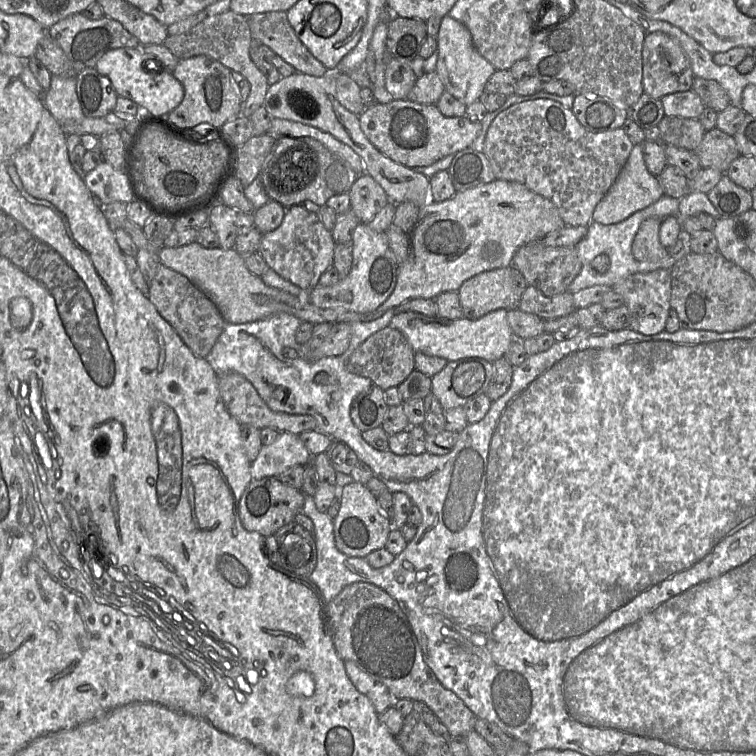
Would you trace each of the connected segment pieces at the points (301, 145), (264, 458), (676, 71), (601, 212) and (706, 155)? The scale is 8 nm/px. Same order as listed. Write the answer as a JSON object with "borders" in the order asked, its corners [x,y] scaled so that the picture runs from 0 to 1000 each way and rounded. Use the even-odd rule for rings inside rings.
{"borders":[[[[372,180],[365,183],[360,200],[352,208],[344,226],[344,234],[348,249],[357,265],[362,265],[374,274],[382,275],[389,271],[401,271],[401,269],[406,265],[413,266],[422,274],[429,272],[437,261],[462,254],[464,246],[474,234],[474,230],[467,225],[458,212],[437,201],[422,187],[411,181],[386,183],[382,180]],[[380,197],[386,198],[386,204],[384,206],[388,206],[390,200],[393,200],[397,205],[403,206],[407,201],[410,201],[411,197],[421,208],[421,230],[417,238],[402,250],[385,257],[372,257],[360,249],[354,237],[354,229],[360,216],[364,214],[372,201],[376,201]]],[[[370,571],[357,589],[347,589],[340,606],[332,611],[331,624],[335,634],[368,630],[389,615],[406,615],[413,607],[396,575]]],[[[877,42],[854,45],[849,62],[849,115],[865,131],[893,122],[915,119],[918,104],[911,75],[894,52]]],[[[837,192],[832,208],[815,239],[803,257],[788,271],[783,291],[798,298],[815,296],[868,267],[878,258],[869,234],[861,230],[853,218],[849,192]]],[[[948,168],[933,175],[918,201],[929,222],[947,222],[958,230],[966,217],[979,206],[971,181]]]]}

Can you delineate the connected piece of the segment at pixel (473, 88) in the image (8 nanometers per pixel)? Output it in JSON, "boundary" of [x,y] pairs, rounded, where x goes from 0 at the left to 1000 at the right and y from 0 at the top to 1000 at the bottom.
{"boundary":[[[595,20],[585,24],[585,30],[578,48],[579,81],[577,95],[587,111],[589,119],[615,139],[634,132],[642,120],[646,104],[656,91],[628,63],[624,48],[612,28],[603,26]]]}

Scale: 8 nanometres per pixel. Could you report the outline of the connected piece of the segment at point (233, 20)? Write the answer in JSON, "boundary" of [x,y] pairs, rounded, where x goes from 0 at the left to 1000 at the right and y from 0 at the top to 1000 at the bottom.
{"boundary":[[[307,13],[275,21],[249,41],[237,46],[222,46],[216,60],[237,79],[257,74],[275,74],[300,90],[323,101],[331,111],[331,123],[320,139],[319,152],[329,156],[344,140],[349,139],[356,115],[353,103],[339,89],[331,75],[331,62],[335,49],[328,32],[328,22]]]}

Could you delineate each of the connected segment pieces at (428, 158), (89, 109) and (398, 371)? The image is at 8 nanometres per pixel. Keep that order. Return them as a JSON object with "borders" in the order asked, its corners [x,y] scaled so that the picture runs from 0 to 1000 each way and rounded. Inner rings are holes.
{"borders":[[[[537,131],[497,136],[484,142],[474,153],[476,168],[487,185],[509,206],[541,222],[567,220],[582,210],[602,205],[620,194],[638,172],[638,161],[624,160],[618,153],[587,153],[575,138],[558,138]]],[[[114,90],[101,99],[101,122],[112,155],[132,156],[151,147],[156,126],[144,103],[131,98],[126,90]]],[[[516,431],[507,434],[487,446],[464,468],[458,480],[462,492],[487,500],[507,517],[526,512],[549,488],[549,464],[538,447],[525,435]]]]}

